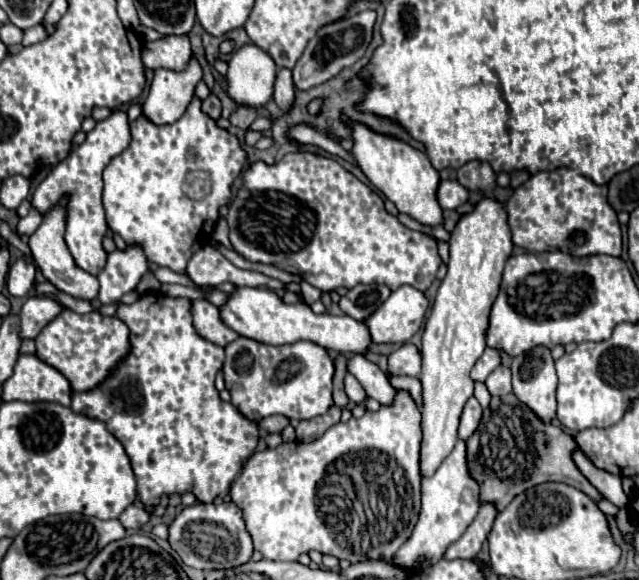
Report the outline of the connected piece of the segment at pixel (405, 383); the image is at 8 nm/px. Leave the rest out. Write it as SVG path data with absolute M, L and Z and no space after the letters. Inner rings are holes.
M390 376L390 384L396 388L396 390L408 390L412 394L412 398L416 398L416 404L422 406L422 386L420 386L420 380L418 378L412 378L412 376Z

